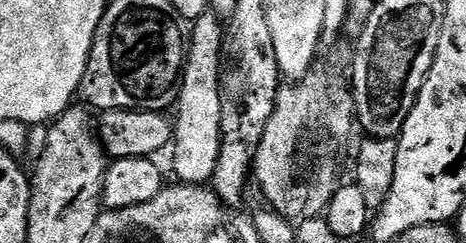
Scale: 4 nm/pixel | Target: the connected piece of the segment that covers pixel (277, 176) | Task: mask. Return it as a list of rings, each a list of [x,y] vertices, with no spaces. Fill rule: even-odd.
[[[318,61],[314,63],[304,78],[291,82],[279,90],[278,101],[274,104],[274,112],[262,138],[263,143],[258,147],[261,162],[256,167],[256,183],[262,186],[262,195],[270,202],[267,203],[269,210],[280,213],[291,221],[314,219],[317,215],[319,218],[325,212],[326,206],[334,196],[335,184],[339,182],[339,180],[337,181],[338,150],[342,147],[342,135],[334,127],[348,122],[349,119],[351,122],[355,118],[354,100],[347,87],[347,76],[346,79],[342,76],[342,71],[336,64],[322,64],[321,61]],[[313,123],[323,123],[326,128],[313,135],[310,132],[310,126]]]

